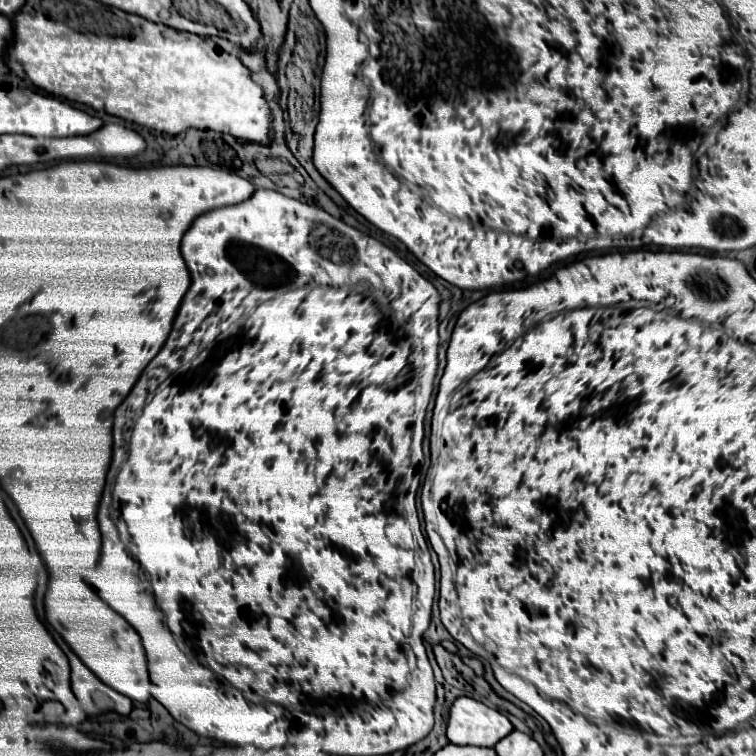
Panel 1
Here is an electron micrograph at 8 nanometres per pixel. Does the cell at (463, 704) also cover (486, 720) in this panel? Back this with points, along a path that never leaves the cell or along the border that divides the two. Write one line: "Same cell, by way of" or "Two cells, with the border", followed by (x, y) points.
Same cell, by way of (475, 711)

